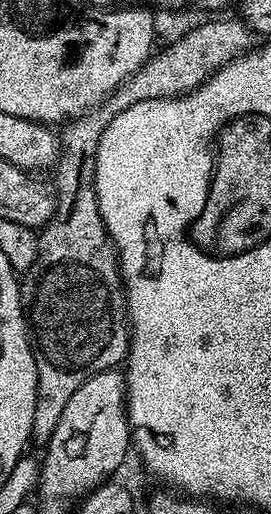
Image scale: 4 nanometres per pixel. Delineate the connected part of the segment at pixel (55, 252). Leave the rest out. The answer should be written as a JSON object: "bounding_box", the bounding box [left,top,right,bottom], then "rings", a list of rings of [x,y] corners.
{"bounding_box":[20,16,254,444],"rings":[[[216,16],[213,22],[204,22],[201,26],[196,26],[193,30],[188,30],[173,46],[168,46],[165,50],[157,49],[149,58],[146,64],[142,64],[142,68],[138,68],[138,72],[134,72],[134,76],[130,76],[124,84],[116,89],[114,93],[95,106],[93,110],[89,110],[86,114],[81,114],[79,118],[73,118],[63,127],[62,133],[59,135],[60,140],[60,156],[55,163],[54,171],[56,170],[56,182],[54,181],[54,193],[56,196],[56,210],[52,214],[52,219],[39,231],[38,237],[40,240],[40,254],[34,260],[34,264],[29,270],[23,271],[22,281],[20,282],[20,302],[24,305],[24,316],[28,328],[28,337],[32,340],[32,351],[34,352],[34,360],[36,361],[36,371],[38,372],[38,384],[36,385],[36,407],[34,408],[34,424],[32,425],[32,438],[35,441],[40,441],[40,444],[46,444],[50,440],[50,436],[54,432],[54,428],[58,428],[58,420],[62,416],[62,411],[66,409],[66,403],[70,401],[70,396],[74,396],[74,392],[78,392],[78,388],[82,388],[82,384],[86,384],[86,380],[90,380],[90,376],[99,374],[101,370],[110,370],[119,367],[121,363],[128,357],[128,339],[130,337],[130,323],[128,321],[128,307],[124,301],[124,284],[120,277],[120,267],[116,257],[116,247],[112,244],[112,237],[108,235],[108,229],[104,226],[102,216],[98,212],[98,200],[96,199],[96,153],[98,152],[98,144],[102,132],[106,132],[106,128],[110,124],[110,120],[114,120],[114,116],[118,116],[118,112],[126,112],[126,108],[130,108],[134,104],[138,104],[147,98],[171,98],[181,94],[188,94],[197,88],[209,78],[211,74],[216,74],[228,62],[240,57],[241,54],[248,53],[254,46],[254,35],[252,29],[248,27],[239,17],[224,18],[228,16]]]}

